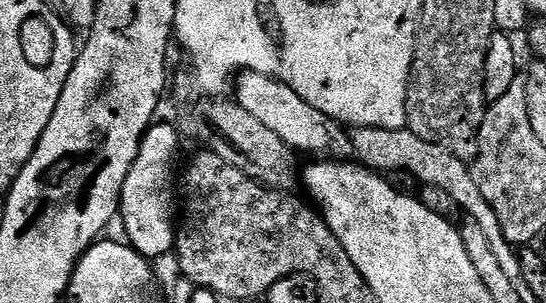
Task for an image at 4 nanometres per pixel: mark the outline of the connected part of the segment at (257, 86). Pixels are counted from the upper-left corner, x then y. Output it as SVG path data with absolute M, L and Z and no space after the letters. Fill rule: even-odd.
M248 71L236 74L236 81L237 104L243 107L243 111L263 122L274 135L279 135L279 139L283 139L283 143L296 149L298 154L317 153L313 155L328 155L333 159L349 159L354 156L352 136L338 122L333 121L323 111L319 111L319 107L311 107L307 99L295 95L291 87L276 81L274 77Z

